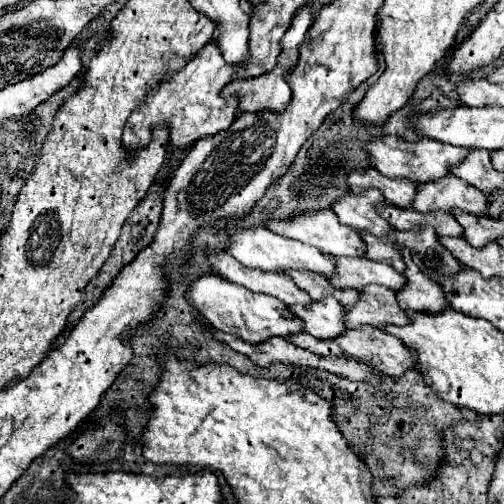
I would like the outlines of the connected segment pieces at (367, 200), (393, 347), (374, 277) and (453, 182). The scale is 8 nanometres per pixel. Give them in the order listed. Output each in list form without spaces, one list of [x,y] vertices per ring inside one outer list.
[[[367,188],[361,194],[349,192],[343,198],[335,200],[331,210],[337,214],[341,224],[347,224],[357,230],[367,230],[375,236],[385,236],[391,232],[391,226],[375,210],[375,204],[385,204],[385,202],[387,200],[383,198],[381,192]]]
[[[347,328],[345,336],[337,336],[337,340],[317,340],[311,334],[299,332],[297,336],[289,336],[289,342],[311,350],[315,354],[321,356],[329,356],[329,354],[343,354],[343,356],[351,356],[363,364],[369,364],[371,368],[377,368],[383,374],[389,376],[403,376],[409,368],[415,368],[415,356],[411,356],[411,350],[403,346],[401,340],[397,340],[395,336],[389,336],[387,332],[381,332],[379,328]]]
[[[333,260],[337,264],[337,272],[327,280],[335,288],[363,288],[365,284],[379,284],[391,290],[401,290],[405,286],[405,276],[399,274],[395,268],[373,262],[373,260]]]
[[[447,174],[441,180],[417,184],[417,200],[413,200],[413,208],[417,212],[451,212],[453,208],[461,208],[475,216],[487,216],[489,210],[487,196],[453,174]]]

